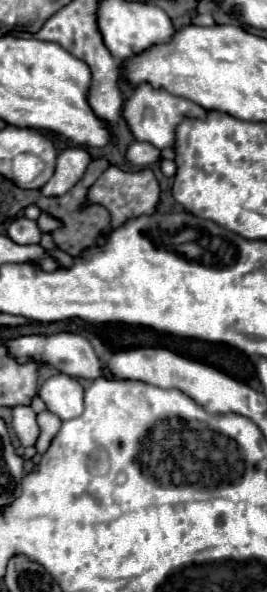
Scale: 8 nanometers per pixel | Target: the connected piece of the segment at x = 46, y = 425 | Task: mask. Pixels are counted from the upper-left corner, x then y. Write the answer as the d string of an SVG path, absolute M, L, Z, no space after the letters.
M43 411L43 413L37 415L37 423L41 427L41 437L35 443L35 447L37 447L39 453L45 453L47 447L49 447L49 443L51 443L51 439L55 437L55 433L61 427L61 419L57 419L57 415L53 415L51 411Z

